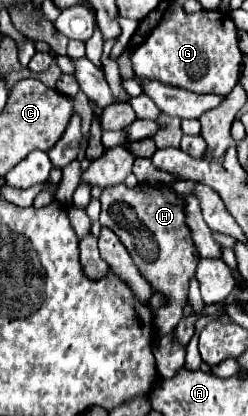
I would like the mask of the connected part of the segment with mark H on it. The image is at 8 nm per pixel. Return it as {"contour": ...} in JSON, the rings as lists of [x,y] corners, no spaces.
{"contour":[[[124,183],[106,187],[100,195],[102,227],[112,229],[122,245],[128,249],[140,275],[164,275],[164,289],[170,287],[170,305],[174,303],[174,325],[182,319],[182,311],[188,303],[188,285],[196,275],[200,261],[198,249],[194,247],[190,227],[186,225],[186,201],[176,193],[172,185],[136,185],[126,187]]]}

